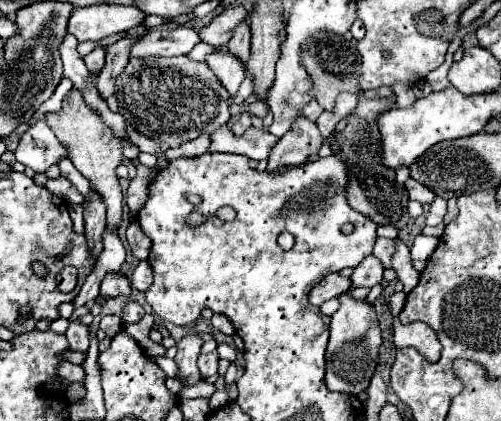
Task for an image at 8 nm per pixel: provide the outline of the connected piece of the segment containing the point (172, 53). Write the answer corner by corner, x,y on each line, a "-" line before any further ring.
176,27
176,29
152,29
136,47
132,47
132,57
176,57
188,55
196,43
202,39
194,29

